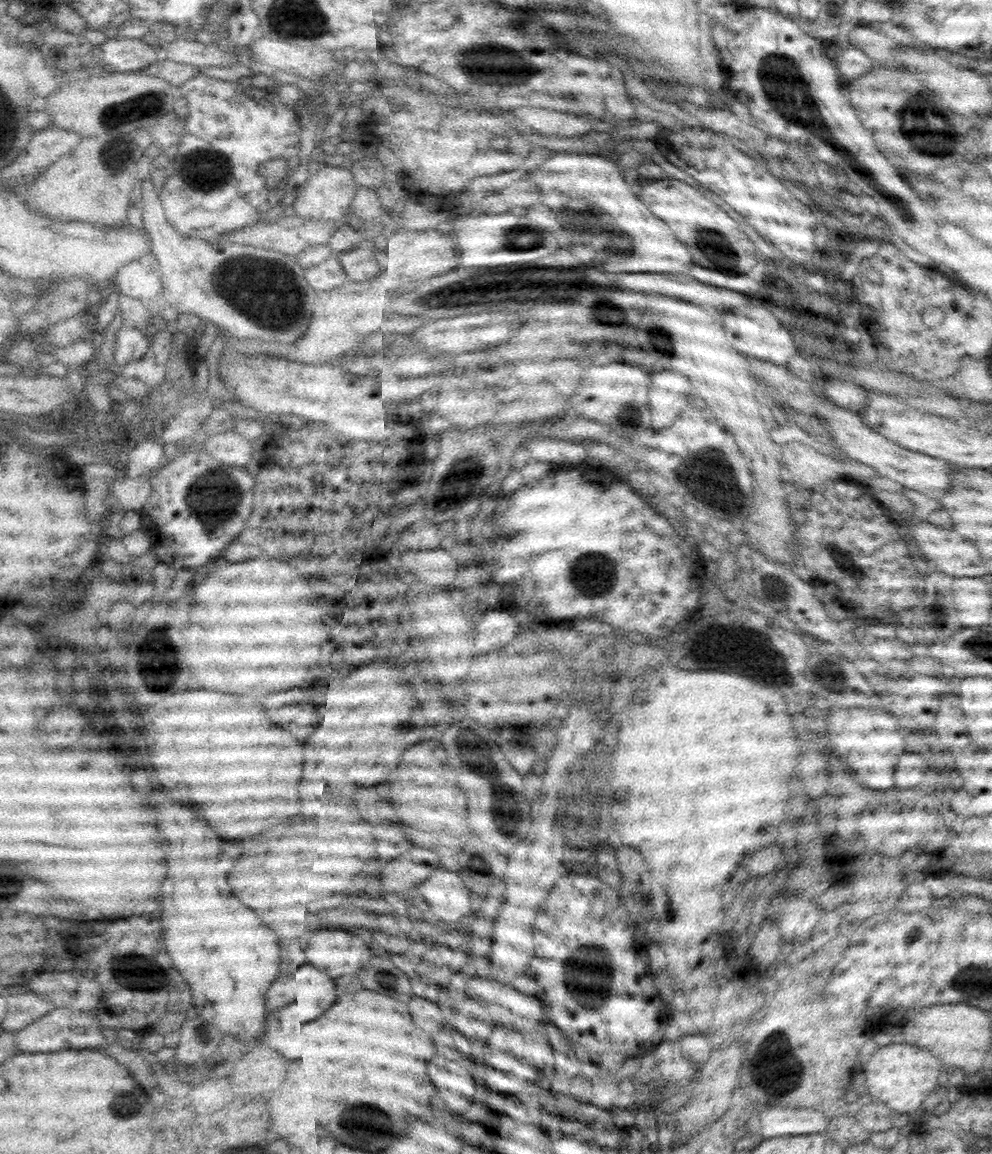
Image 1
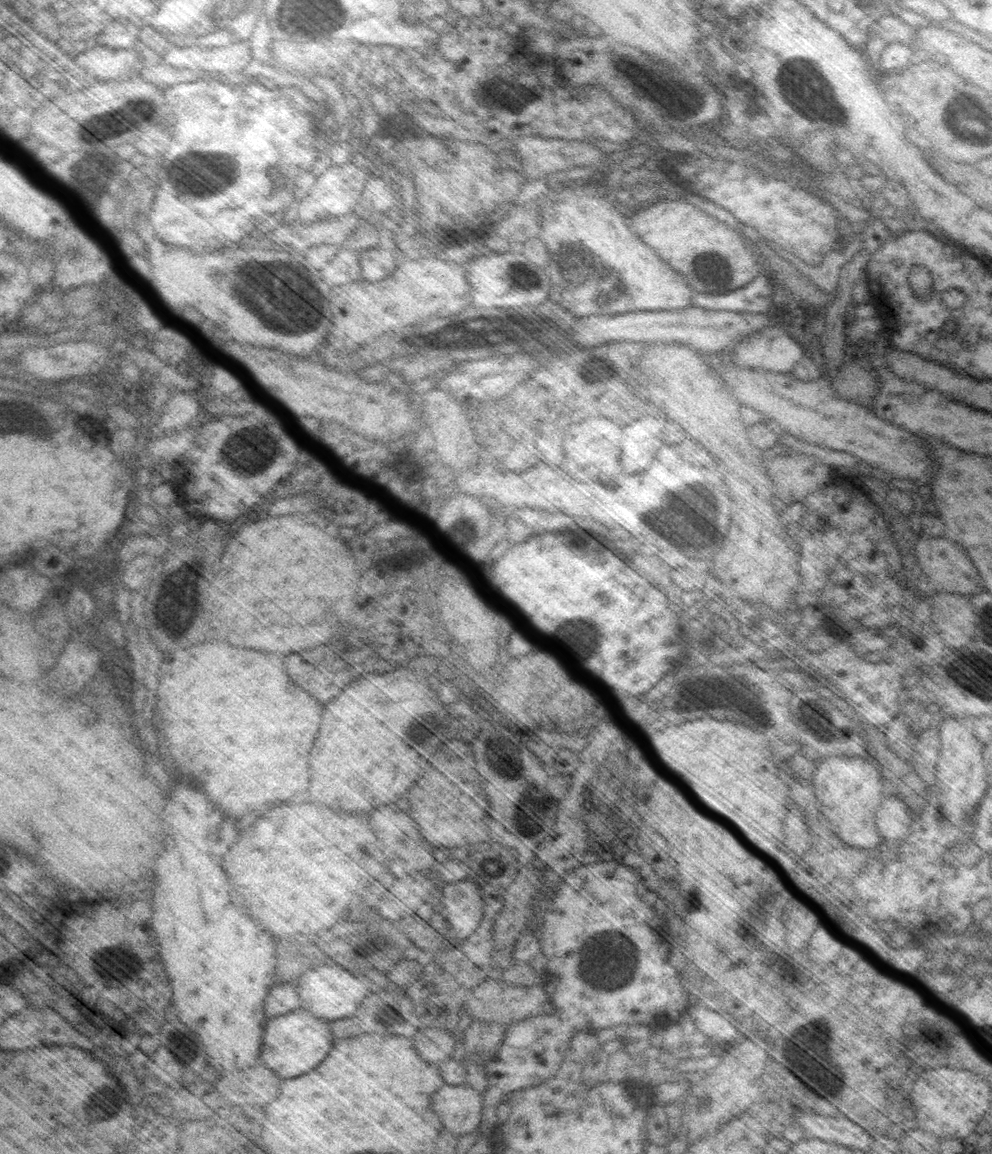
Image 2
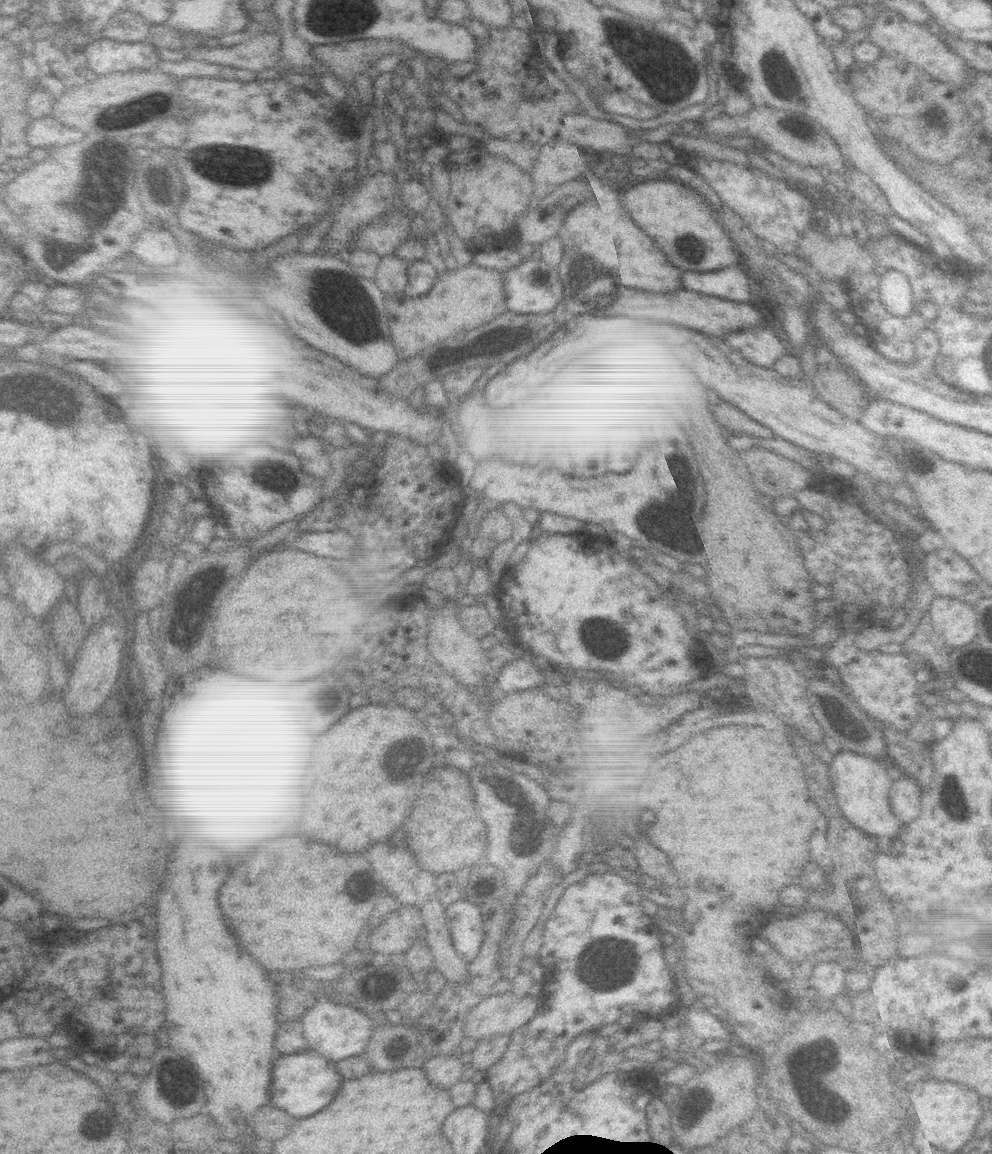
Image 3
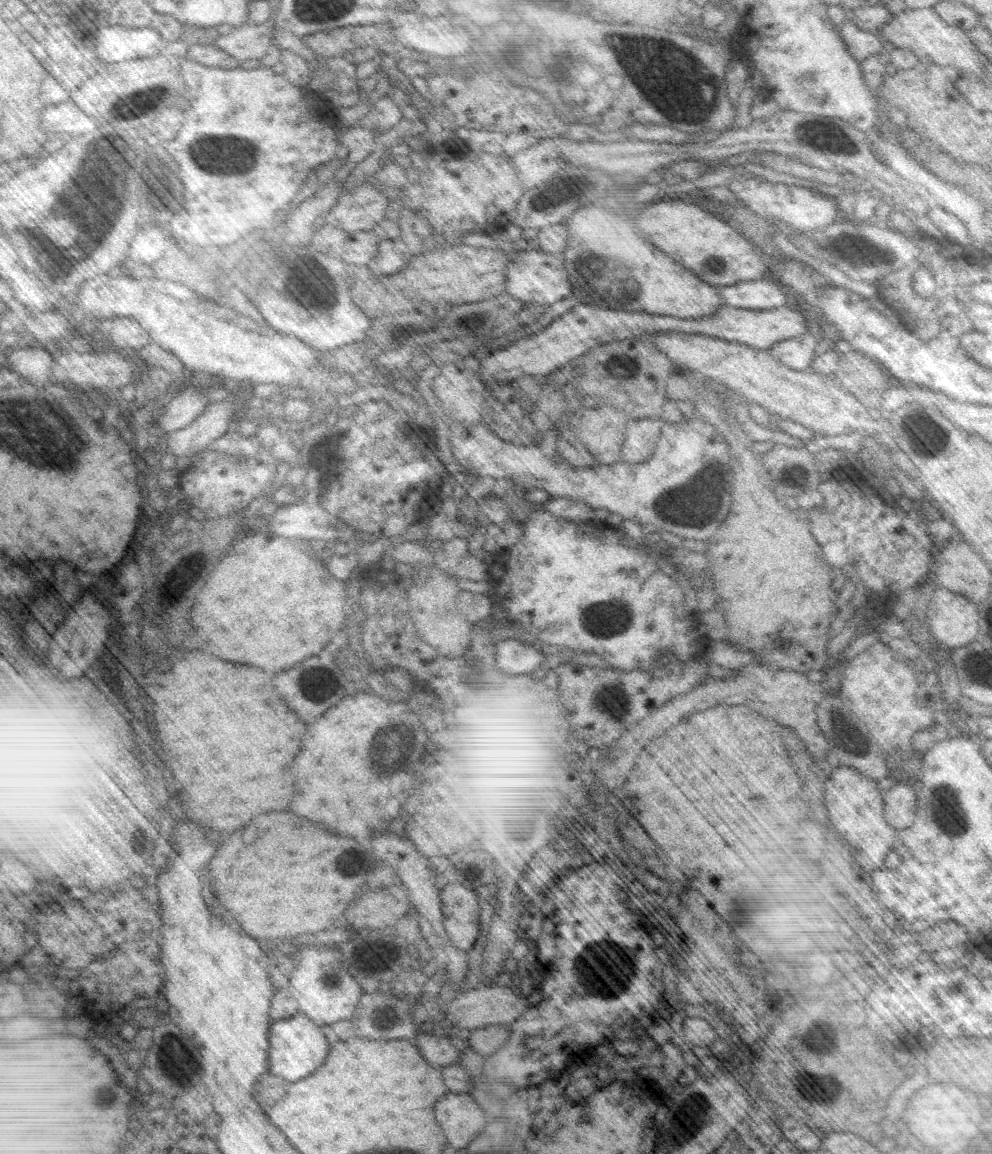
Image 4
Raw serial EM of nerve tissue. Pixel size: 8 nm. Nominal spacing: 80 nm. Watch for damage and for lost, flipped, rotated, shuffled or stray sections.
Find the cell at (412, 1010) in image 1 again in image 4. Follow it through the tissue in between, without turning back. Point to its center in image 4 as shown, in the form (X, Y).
(435, 1047)

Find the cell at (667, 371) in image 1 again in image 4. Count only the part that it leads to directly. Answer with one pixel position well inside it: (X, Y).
(641, 441)

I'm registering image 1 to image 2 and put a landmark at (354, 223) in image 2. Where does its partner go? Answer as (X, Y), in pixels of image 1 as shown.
(341, 227)

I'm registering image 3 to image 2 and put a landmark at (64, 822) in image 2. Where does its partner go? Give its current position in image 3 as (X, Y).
(67, 857)

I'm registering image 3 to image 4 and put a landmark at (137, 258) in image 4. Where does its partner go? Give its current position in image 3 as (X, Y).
(144, 252)

